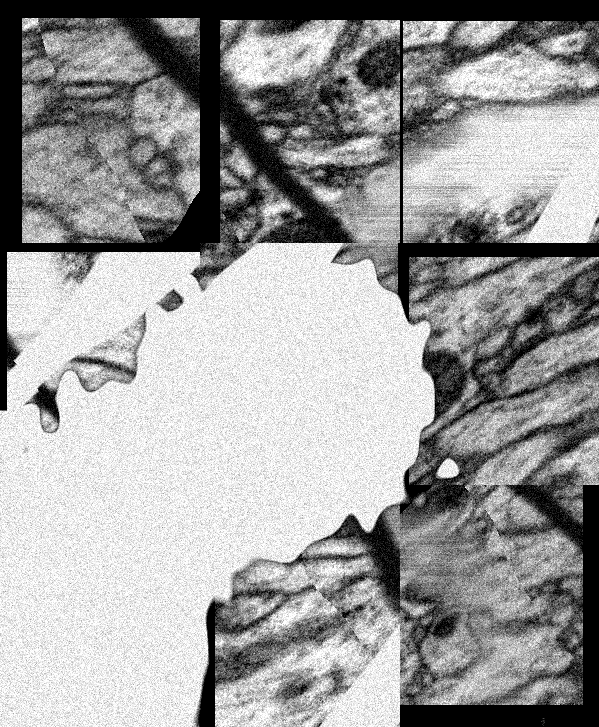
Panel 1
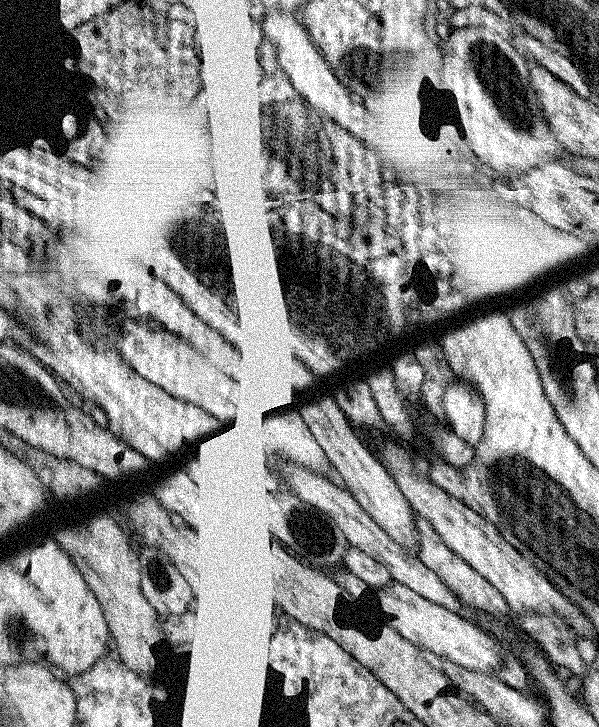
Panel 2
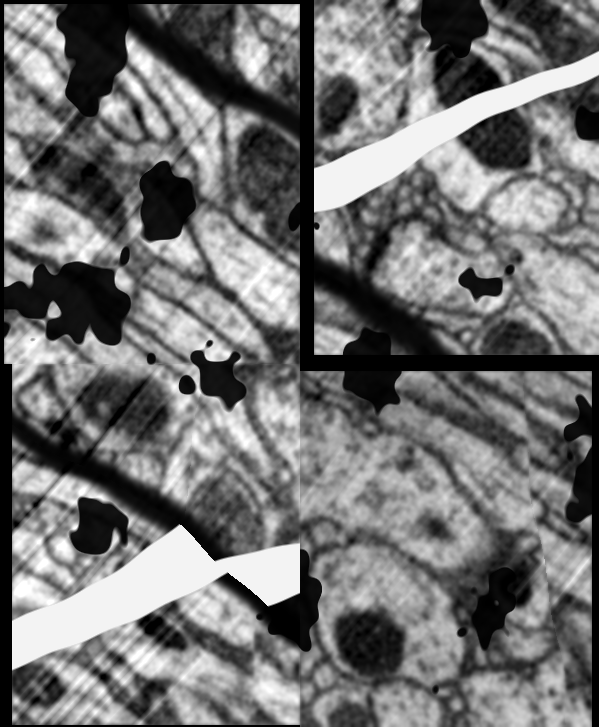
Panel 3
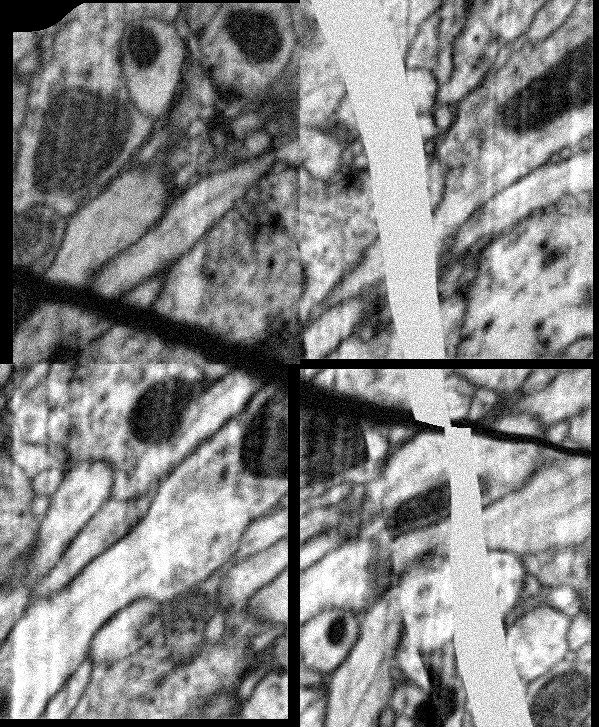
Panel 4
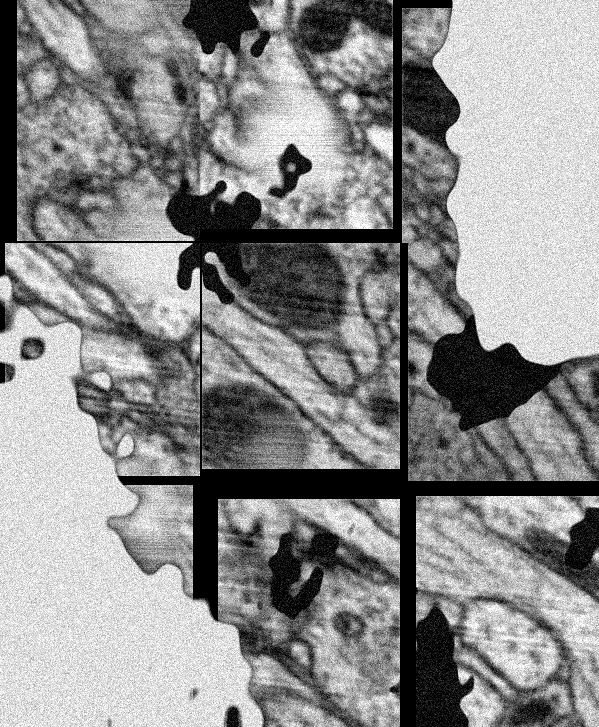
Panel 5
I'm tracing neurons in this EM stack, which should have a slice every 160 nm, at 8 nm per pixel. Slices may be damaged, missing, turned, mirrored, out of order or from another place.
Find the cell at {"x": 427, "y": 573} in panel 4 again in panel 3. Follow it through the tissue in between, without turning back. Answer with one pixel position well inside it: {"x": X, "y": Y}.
{"x": 380, "y": 618}

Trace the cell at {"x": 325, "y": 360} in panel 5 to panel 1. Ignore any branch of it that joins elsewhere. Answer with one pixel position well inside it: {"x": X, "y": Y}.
{"x": 243, "y": 611}

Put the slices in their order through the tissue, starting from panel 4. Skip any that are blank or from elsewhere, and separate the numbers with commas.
4, 5, 1, 2, 3

